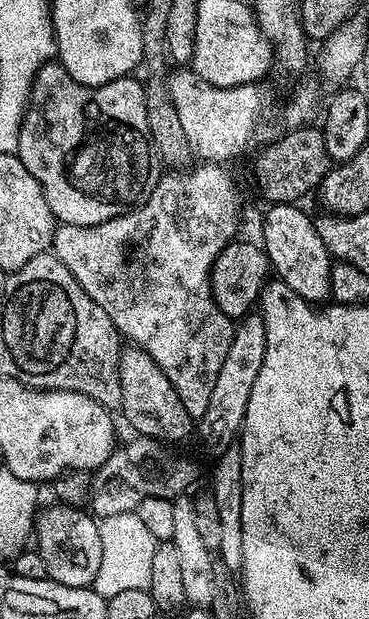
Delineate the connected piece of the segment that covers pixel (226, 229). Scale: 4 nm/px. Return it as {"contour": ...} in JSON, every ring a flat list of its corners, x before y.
{"contour":[[201,162,196,166,198,168,189,166,184,170,166,171,157,181,155,190,151,190,148,198,132,212,125,212,121,216,111,218,107,222,99,222,95,226,61,224,54,227,51,252,52,255,59,258,59,262,63,262,63,266,67,266,67,270,71,270,71,274,79,282,79,286,83,286,85,293,96,304,103,306,107,318,111,318,111,322,117,328,117,335,128,341,130,345,151,354,151,358,161,367,163,374,167,374,167,378,171,378,171,386,175,386,175,394,179,394,179,402,183,402,183,406,187,406,187,414,194,418,200,418,203,414,207,414,207,410,211,406,211,394,215,390,215,378,219,378,219,366,223,366,223,358,227,358,227,350,231,350,233,341,234,321,227,314,223,314,223,310,219,310,213,297,209,276,213,273,215,258,228,244,232,244,238,235,237,211,241,208,241,200,237,197,237,188,233,185,232,178,221,169,224,167,220,163]]}

